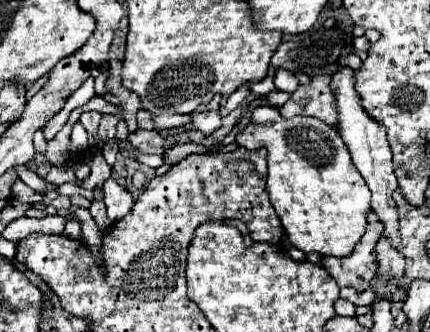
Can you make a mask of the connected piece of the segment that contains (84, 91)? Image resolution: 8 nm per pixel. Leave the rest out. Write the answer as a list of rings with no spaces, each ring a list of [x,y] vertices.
[[[88,78],[88,80],[84,82],[84,88],[76,90],[76,92],[70,96],[70,100],[66,102],[68,112],[72,112],[74,108],[78,108],[78,106],[86,104],[90,98],[94,98],[94,78]]]

